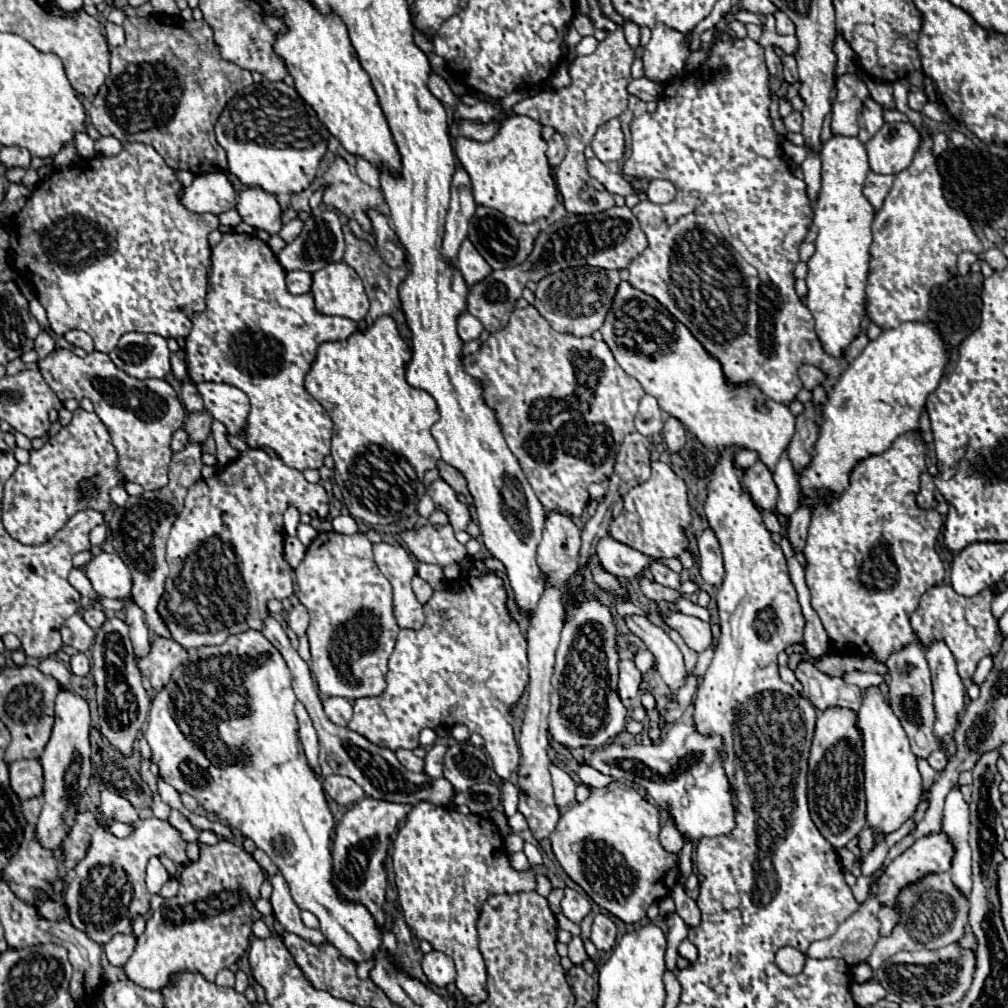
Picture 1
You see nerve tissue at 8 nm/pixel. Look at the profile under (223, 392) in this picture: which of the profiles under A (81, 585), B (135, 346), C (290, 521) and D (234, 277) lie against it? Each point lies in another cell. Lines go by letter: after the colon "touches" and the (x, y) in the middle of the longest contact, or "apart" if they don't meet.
A: apart
B: apart
C: apart
D: touches (241, 391)

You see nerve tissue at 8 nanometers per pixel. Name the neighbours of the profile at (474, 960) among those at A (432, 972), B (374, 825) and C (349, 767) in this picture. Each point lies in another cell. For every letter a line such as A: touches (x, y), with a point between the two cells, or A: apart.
A: touches (451, 959)
B: touches (403, 820)
C: touches (435, 804)

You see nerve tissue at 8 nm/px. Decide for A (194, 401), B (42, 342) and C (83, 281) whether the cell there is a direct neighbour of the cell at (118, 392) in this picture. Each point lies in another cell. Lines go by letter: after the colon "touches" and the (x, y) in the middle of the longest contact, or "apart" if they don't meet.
A: touches (183, 404)
B: touches (49, 354)
C: touches (101, 351)

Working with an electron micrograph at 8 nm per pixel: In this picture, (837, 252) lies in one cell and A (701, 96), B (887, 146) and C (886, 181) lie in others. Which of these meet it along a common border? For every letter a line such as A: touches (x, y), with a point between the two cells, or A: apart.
A: touches (819, 338)
B: touches (867, 156)
C: touches (865, 195)

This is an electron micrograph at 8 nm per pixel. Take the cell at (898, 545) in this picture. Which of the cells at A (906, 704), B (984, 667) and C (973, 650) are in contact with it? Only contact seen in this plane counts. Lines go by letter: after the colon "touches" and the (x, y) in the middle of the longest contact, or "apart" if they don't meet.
A: touches (899, 650)
B: apart
C: touches (917, 608)

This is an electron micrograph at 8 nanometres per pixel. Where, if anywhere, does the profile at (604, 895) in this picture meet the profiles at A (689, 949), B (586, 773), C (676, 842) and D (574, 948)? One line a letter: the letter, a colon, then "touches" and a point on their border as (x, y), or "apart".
A: apart
B: touches (603, 787)
C: touches (662, 845)
D: apart

